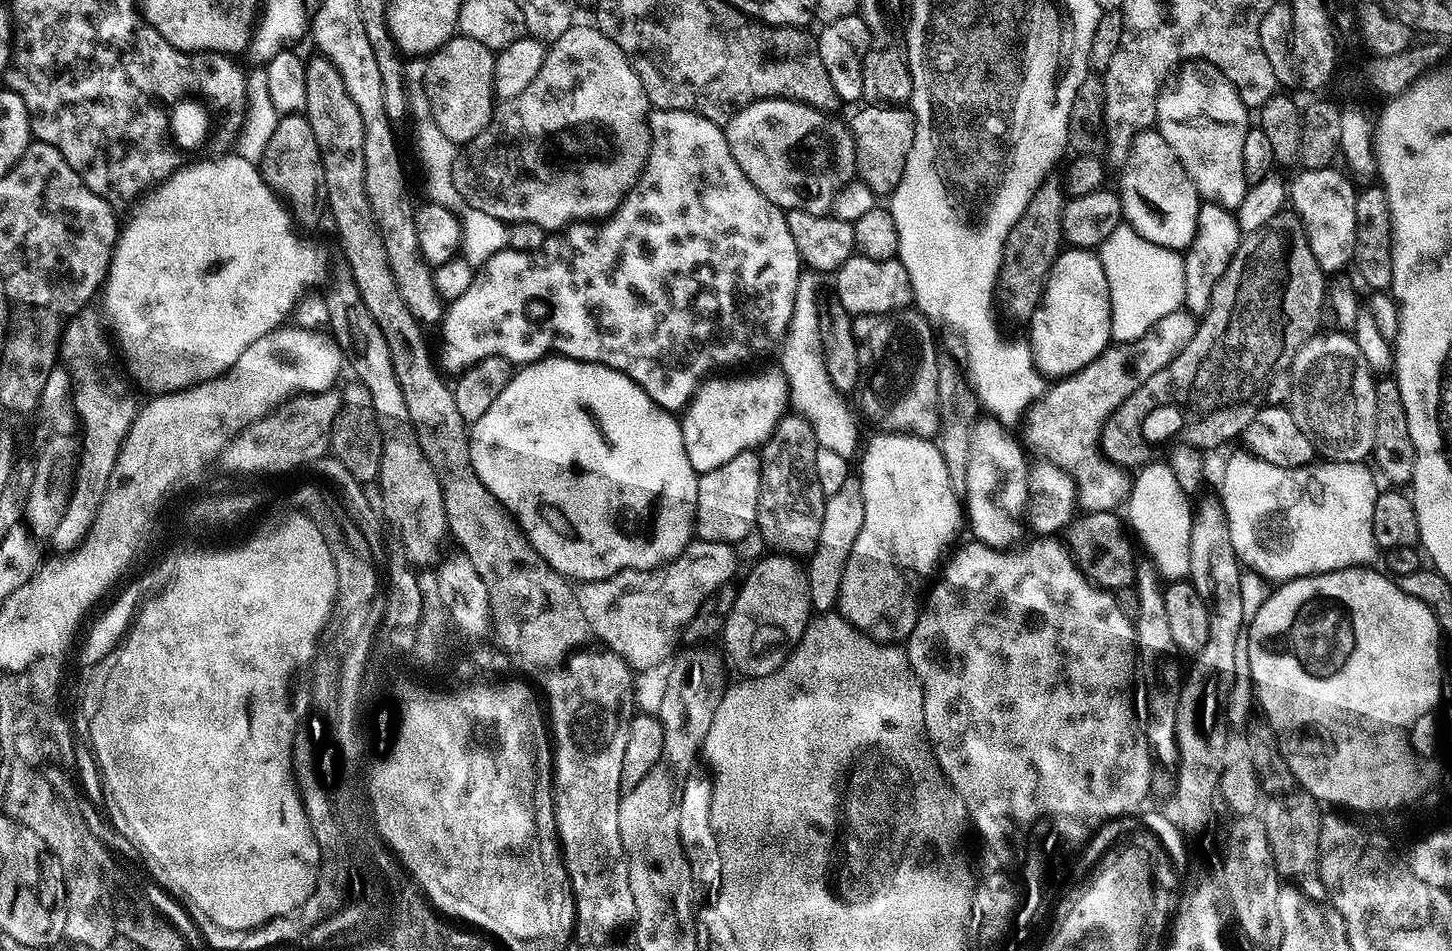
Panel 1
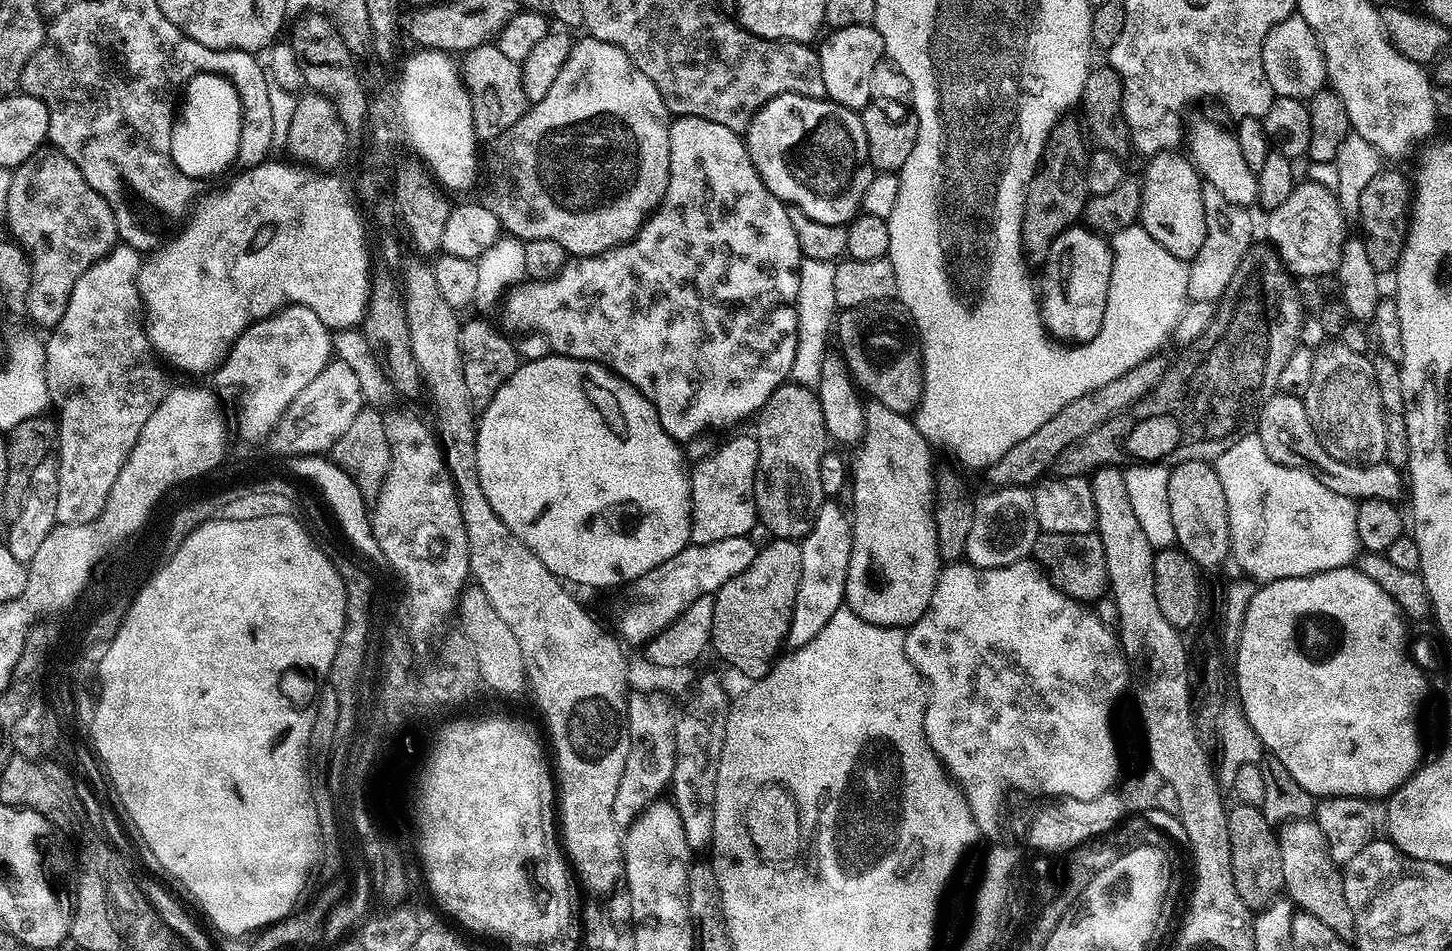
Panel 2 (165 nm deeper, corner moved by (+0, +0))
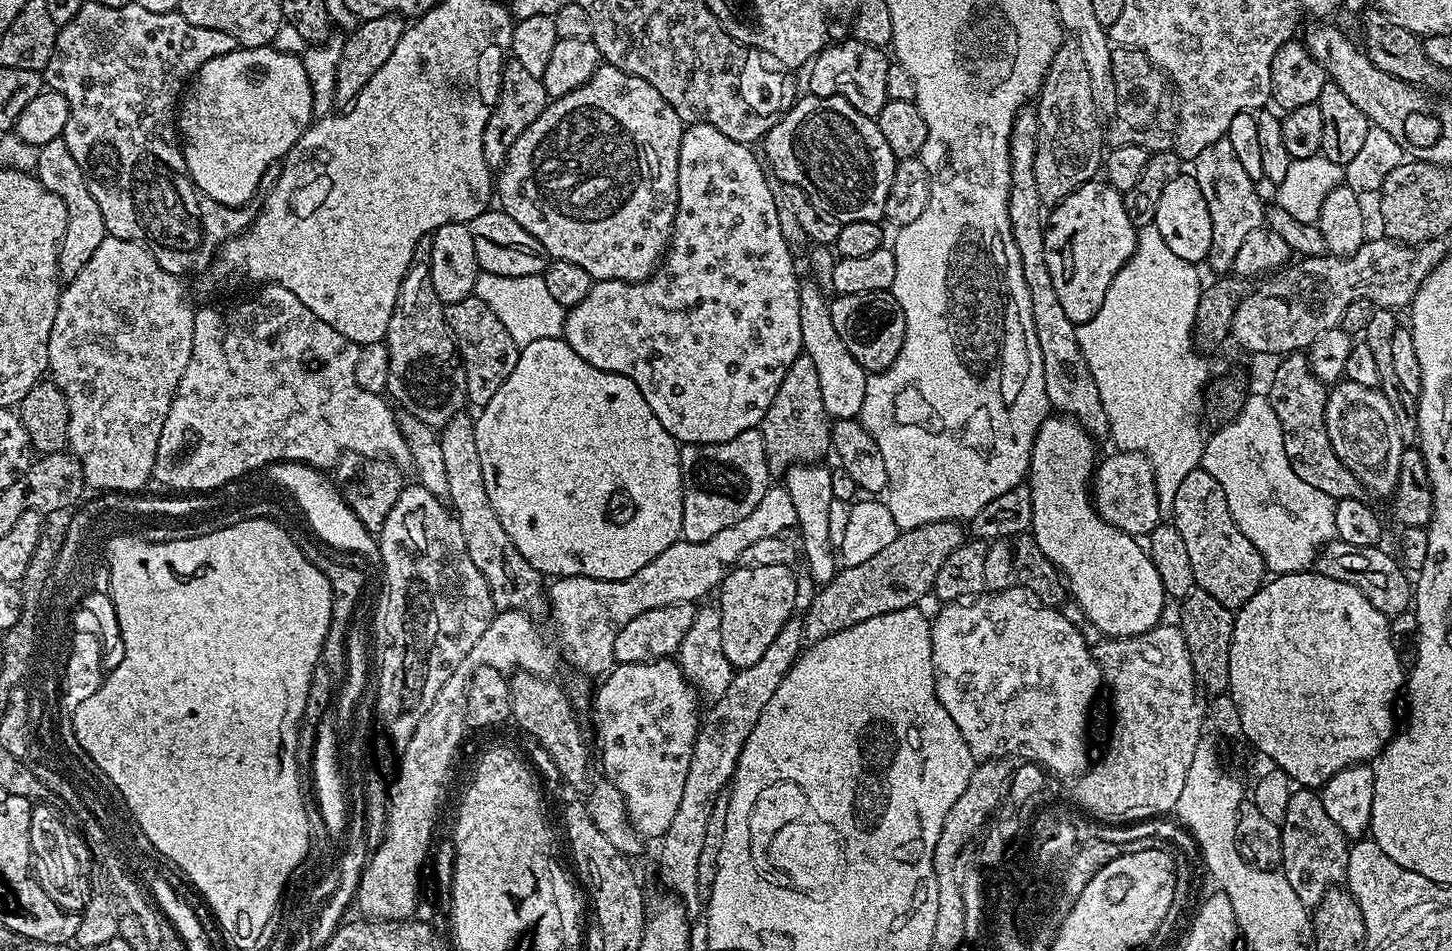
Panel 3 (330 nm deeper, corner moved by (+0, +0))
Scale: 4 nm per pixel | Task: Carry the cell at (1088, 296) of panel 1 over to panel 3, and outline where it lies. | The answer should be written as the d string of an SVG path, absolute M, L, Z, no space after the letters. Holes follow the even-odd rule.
M1099 179L1071 192L1051 212L1044 229L1044 261L1066 318L1079 326L1094 318L1106 290L1110 290L1110 282L1134 254L1138 229L1128 217L1121 192Z

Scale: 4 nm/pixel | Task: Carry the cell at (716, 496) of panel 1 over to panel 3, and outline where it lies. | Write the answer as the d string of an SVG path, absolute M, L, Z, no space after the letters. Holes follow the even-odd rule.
M759 427L746 430L734 438L721 444L698 444L687 453L682 464L684 474L684 509L682 510L682 536L690 542L706 542L718 534L718 530L726 530L726 526L734 526L734 522L742 522L758 502L768 493L770 473L766 446Z

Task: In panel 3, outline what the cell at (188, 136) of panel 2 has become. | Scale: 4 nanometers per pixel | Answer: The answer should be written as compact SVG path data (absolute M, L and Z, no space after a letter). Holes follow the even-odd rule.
M238 46L225 56L210 58L210 62L202 65L191 81L190 92L191 88L192 96L183 97L178 112L178 135L182 141L184 167L188 169L197 189L211 203L226 208L247 205L264 171L272 163L275 165L283 161L309 124L313 123L312 87L306 78L303 59L279 52L275 46Z

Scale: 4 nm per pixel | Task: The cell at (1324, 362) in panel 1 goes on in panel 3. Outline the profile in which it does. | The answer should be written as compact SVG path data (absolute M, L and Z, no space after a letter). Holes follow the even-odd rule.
M1344 378L1331 385L1326 402L1326 434L1330 434L1330 446L1334 446L1334 454L1355 472L1361 485L1368 488L1376 496L1391 497L1395 493L1397 484L1402 479L1400 473L1400 459L1406 452L1406 446L1398 438L1398 426L1394 418L1394 410L1390 410L1390 402L1384 397L1379 387L1360 386L1358 382Z

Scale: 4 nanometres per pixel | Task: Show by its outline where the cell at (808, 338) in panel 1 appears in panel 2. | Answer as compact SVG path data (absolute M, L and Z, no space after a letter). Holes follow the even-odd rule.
M801 257L801 260L800 260L799 278L798 278L798 298L796 299L796 313L798 314L798 342L796 343L796 346L795 346L794 365L791 366L791 374L790 374L790 378L797 384L806 384L809 386L814 386L817 383L817 381L820 380L822 362L824 361L824 358L828 354L828 349L826 349L826 346L828 344L828 336L830 340L830 331L831 331L831 328L833 327L834 319L837 311L837 306L836 306L837 299L835 297L835 291L834 291L834 279L835 279L834 270L835 269L836 269L836 264L830 260L806 259L804 257Z

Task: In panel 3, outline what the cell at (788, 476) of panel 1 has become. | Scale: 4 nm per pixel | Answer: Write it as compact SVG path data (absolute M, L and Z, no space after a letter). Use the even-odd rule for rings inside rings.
M801 354L798 358L794 358L790 370L786 370L786 378L782 378L782 386L778 386L778 394L774 394L774 402L770 402L758 427L766 446L769 473L783 474L793 464L819 464L825 459L824 455L829 455L832 447L830 413L826 410L826 406L822 406L822 385L818 383L818 369L809 356Z

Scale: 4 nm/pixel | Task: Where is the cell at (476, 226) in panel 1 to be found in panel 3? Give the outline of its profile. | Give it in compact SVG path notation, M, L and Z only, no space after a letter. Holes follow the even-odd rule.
M481 271L476 280L474 295L482 298L494 314L498 314L498 322L506 326L506 334L514 338L517 346L530 342L538 342L538 338L557 338L564 331L565 308L554 302L550 290L546 290L543 275L539 276L503 276Z

